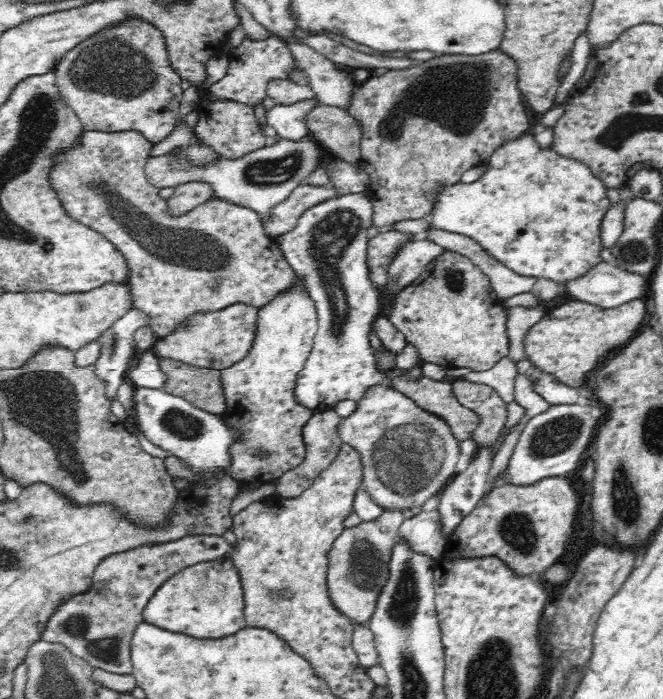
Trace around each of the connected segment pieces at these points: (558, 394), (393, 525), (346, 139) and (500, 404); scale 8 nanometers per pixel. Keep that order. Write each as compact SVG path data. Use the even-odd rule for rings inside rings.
M540 372L540 376L532 378L532 390L536 394L540 394L550 406L556 404L590 404L592 402L592 392L590 390L578 390L572 388L564 382L560 382L558 378L554 378L554 374L548 372Z
M382 510L374 520L362 520L358 526L344 528L342 536L334 540L334 546L328 552L328 584L330 598L338 610L350 618L354 624L368 624L374 614L378 594L390 576L390 556L392 546L398 540L400 526L406 522L398 510Z
M316 104L304 118L312 136L334 156L348 162L360 160L360 140L362 130L348 110Z
M464 378L452 380L454 396L458 402L480 416L480 424L472 430L472 436L478 446L490 446L500 444L504 424L506 424L506 402L502 396L492 388L484 384L474 384Z

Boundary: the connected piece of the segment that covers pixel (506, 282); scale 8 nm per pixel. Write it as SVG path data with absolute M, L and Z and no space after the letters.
M430 224L424 236L428 240L436 242L438 246L442 246L444 250L454 250L454 252L464 254L478 268L482 268L482 272L490 278L492 288L496 290L496 294L500 298L500 306L502 306L502 310L506 314L514 310L514 308L510 308L506 304L508 298L524 294L524 292L530 292L534 288L534 284L538 282L536 276L516 274L510 266L506 266L504 262L500 262L498 258L494 258L492 254L488 254L488 250L484 250L484 246L478 240L474 240L474 238L470 238L466 234L458 234L458 232L454 234L454 232L440 230L440 228L436 228L436 226Z

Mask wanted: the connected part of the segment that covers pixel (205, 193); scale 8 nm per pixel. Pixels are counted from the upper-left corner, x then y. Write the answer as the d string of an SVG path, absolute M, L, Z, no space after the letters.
M188 182L182 184L178 188L174 188L174 194L168 198L168 206L170 206L170 214L172 216L180 216L186 214L198 206L202 206L208 200L214 200L216 194L212 190L212 186L208 182Z

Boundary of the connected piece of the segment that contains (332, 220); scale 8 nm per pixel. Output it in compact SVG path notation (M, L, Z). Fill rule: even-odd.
M346 194L324 200L304 212L296 226L280 234L276 244L286 262L300 274L318 306L318 332L314 348L294 386L296 402L312 412L334 410L342 400L360 402L374 386L392 388L388 372L378 368L378 358L370 336L376 330L380 312L378 286L368 278L366 250L370 236L366 230L374 224L374 204L368 194Z

